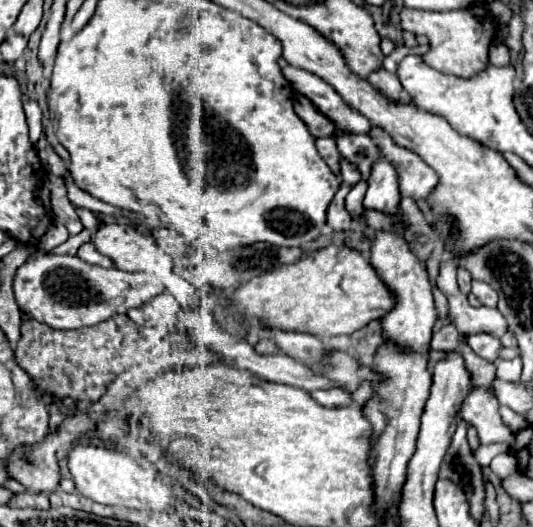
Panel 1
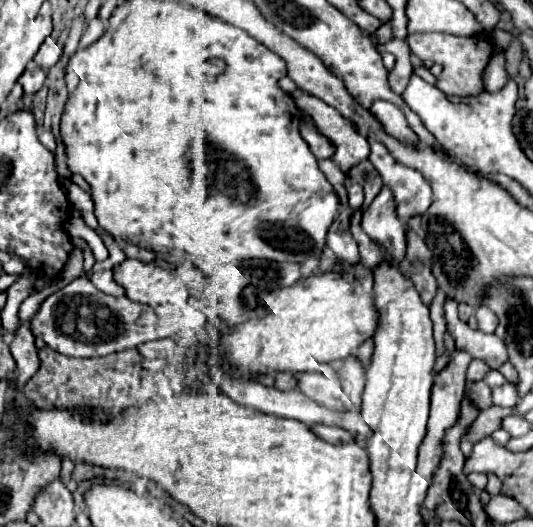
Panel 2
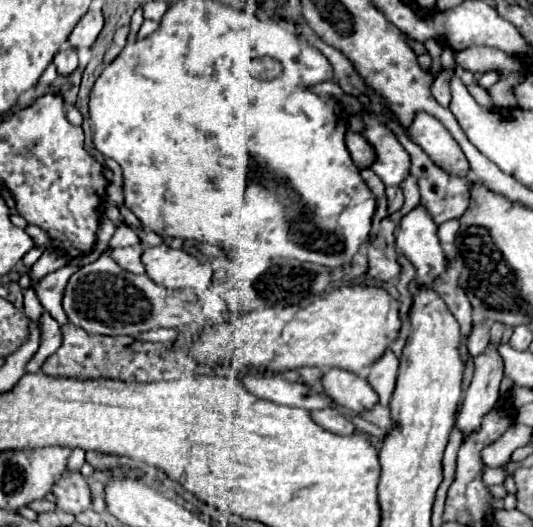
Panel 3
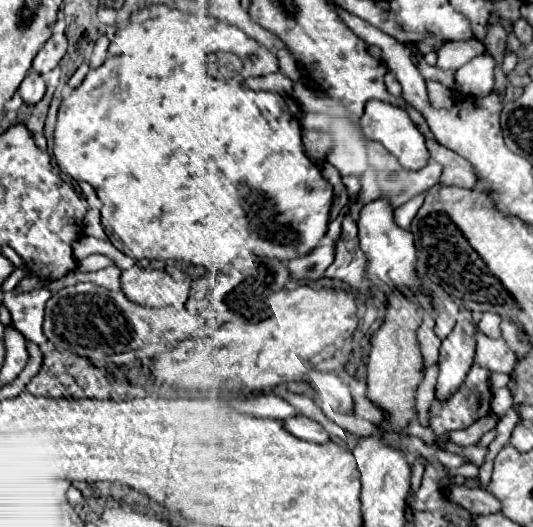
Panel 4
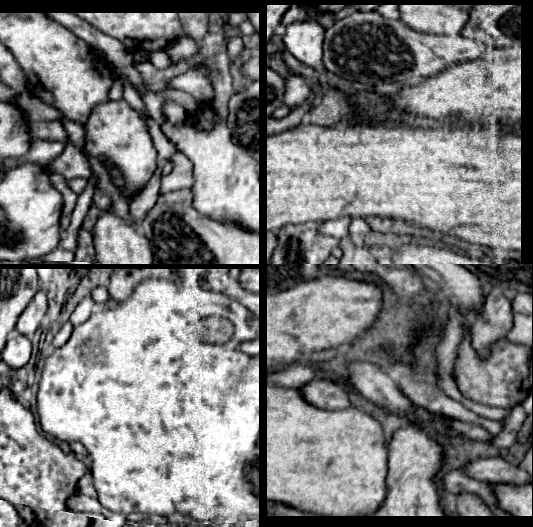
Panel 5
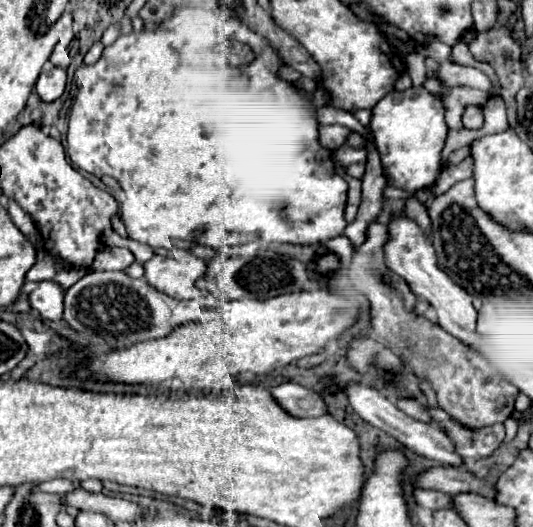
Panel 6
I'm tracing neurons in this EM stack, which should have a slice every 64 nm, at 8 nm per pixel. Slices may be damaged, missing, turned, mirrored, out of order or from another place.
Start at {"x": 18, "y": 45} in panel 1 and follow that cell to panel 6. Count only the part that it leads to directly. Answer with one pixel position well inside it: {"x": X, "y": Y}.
{"x": 52, "y": 83}

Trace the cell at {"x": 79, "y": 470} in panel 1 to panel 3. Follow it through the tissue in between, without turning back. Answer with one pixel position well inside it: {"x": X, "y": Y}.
{"x": 134, "y": 504}

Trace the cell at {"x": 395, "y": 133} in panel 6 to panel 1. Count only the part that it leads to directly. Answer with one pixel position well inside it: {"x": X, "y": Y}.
{"x": 388, "y": 84}

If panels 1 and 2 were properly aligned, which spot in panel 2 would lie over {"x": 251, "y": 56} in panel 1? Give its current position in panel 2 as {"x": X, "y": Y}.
{"x": 256, "y": 76}

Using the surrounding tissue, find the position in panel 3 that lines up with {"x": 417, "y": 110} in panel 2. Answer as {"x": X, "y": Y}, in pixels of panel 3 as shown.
{"x": 462, "y": 122}

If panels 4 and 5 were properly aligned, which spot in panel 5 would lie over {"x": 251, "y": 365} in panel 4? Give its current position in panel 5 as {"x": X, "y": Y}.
{"x": 275, "y": 335}

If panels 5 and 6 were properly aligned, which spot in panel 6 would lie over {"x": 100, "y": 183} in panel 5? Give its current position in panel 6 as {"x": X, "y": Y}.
{"x": 388, "y": 171}

